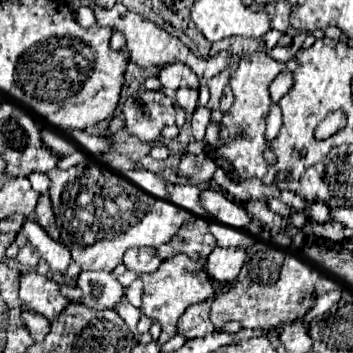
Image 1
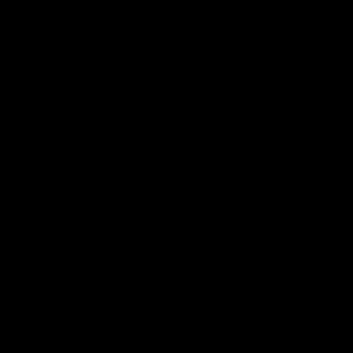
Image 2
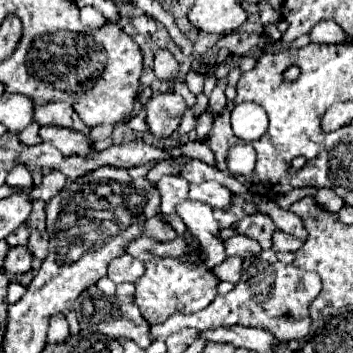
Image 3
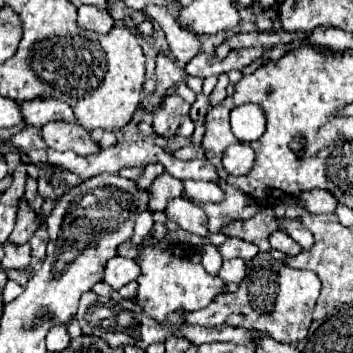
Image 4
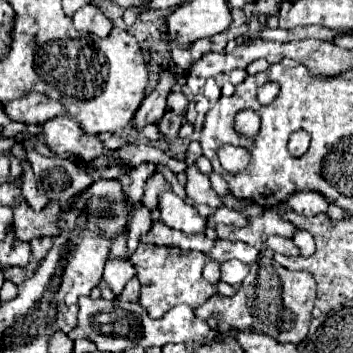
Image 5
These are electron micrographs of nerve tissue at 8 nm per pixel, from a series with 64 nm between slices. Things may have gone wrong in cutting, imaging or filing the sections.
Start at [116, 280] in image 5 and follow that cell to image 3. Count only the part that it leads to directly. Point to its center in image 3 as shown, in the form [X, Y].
[125, 270]

